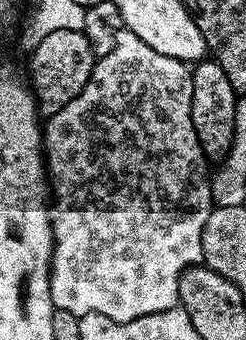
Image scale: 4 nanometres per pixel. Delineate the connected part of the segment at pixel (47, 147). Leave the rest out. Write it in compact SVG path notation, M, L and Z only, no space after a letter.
M128 32L117 35L111 51L107 55L96 58L93 62L91 79L87 87L63 111L48 118L43 125L43 152L47 180L51 186L51 220L53 223L53 258L49 264L49 286L54 309L71 311L71 315L81 318L83 315L98 313L107 315L115 323L127 323L139 319L143 315L155 315L159 311L167 311L178 304L179 279L185 269L202 264L203 255L203 223L207 223L207 215L214 208L209 190L210 174L205 174L207 158L201 150L199 139L195 135L195 127L191 123L191 79L190 66L178 57L159 55L147 43L131 40Z

